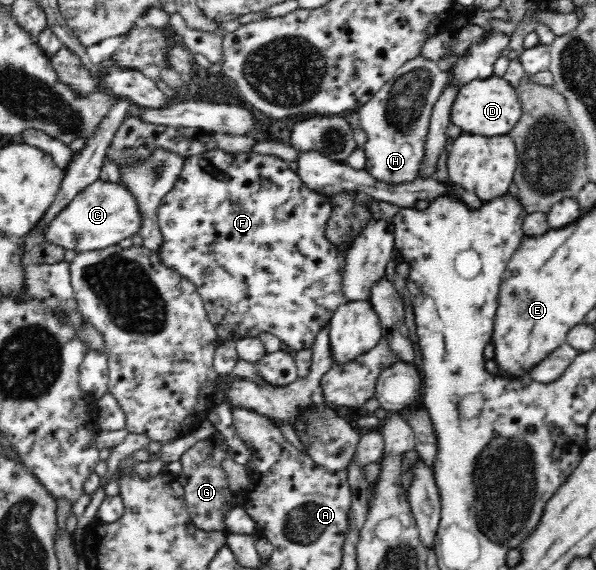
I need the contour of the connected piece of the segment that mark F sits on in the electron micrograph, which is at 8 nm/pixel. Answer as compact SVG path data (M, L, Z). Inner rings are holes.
M218 147L204 153L188 156L178 181L172 191L162 199L157 217L162 236L157 249L158 259L171 267L180 276L191 281L204 300L206 313L214 324L220 341L238 341L246 337L256 337L260 333L272 333L280 338L283 348L291 352L312 348L318 333L329 326L330 319L340 305L347 302L342 287L342 272L346 263L346 250L337 246L326 237L331 217L331 203L327 195L315 192L300 179L297 172L288 166L289 162L270 155L258 155L252 151L230 153Z

